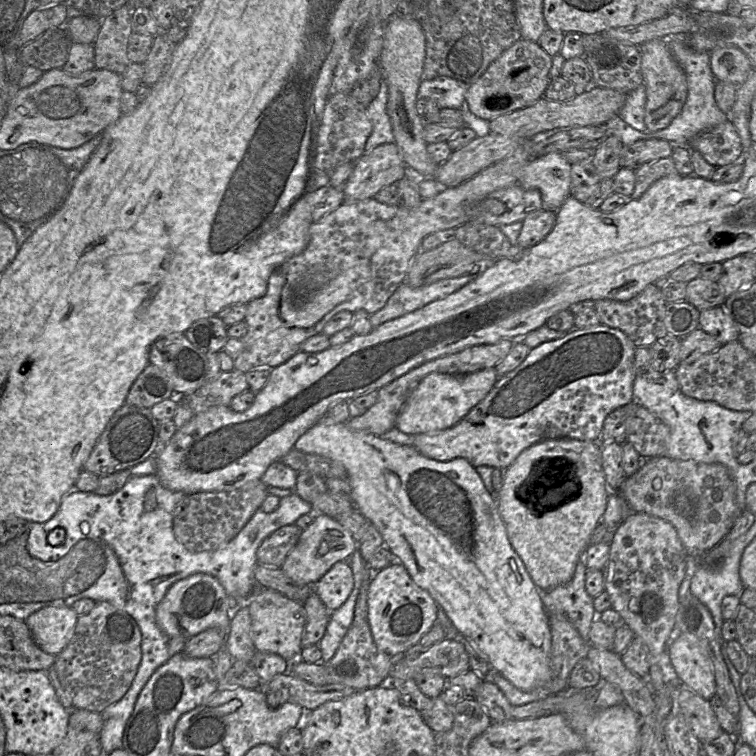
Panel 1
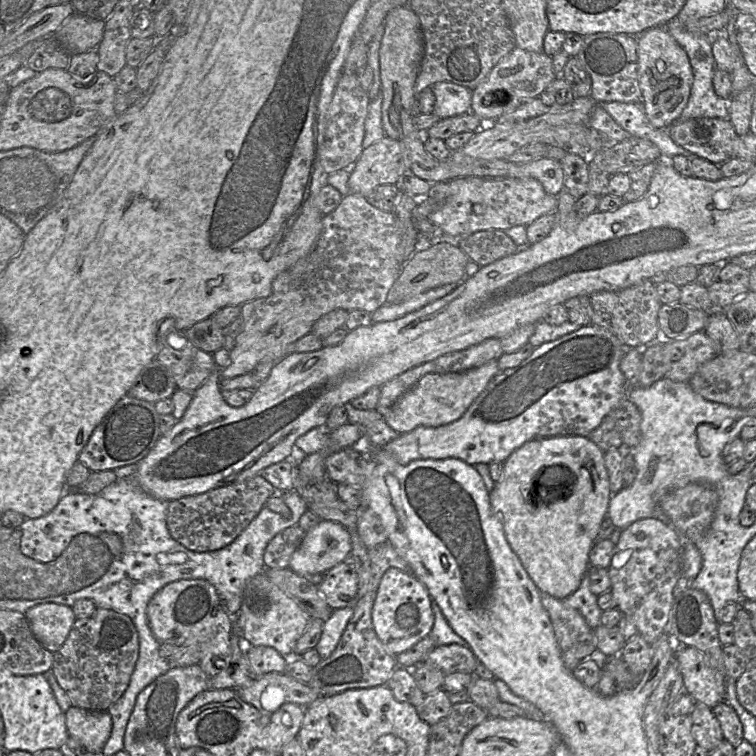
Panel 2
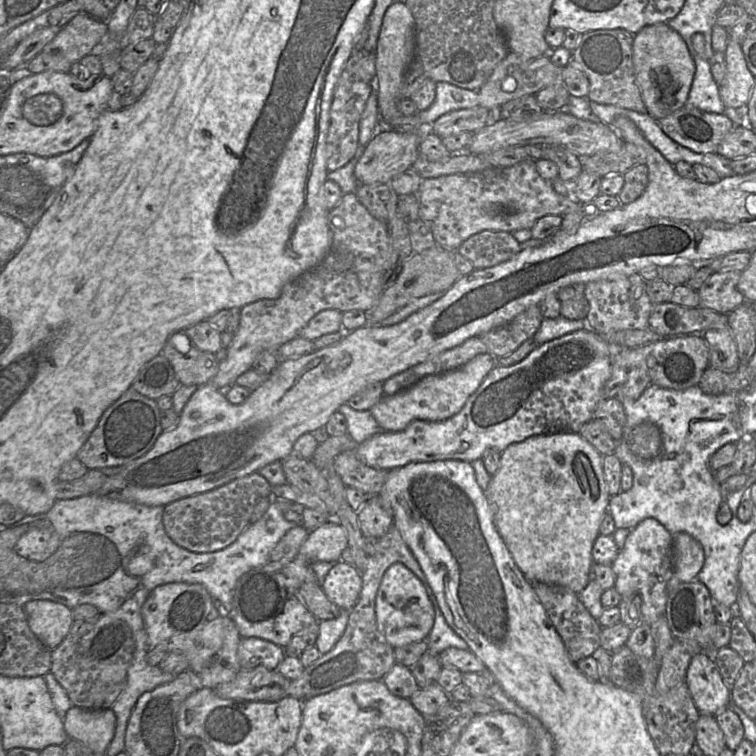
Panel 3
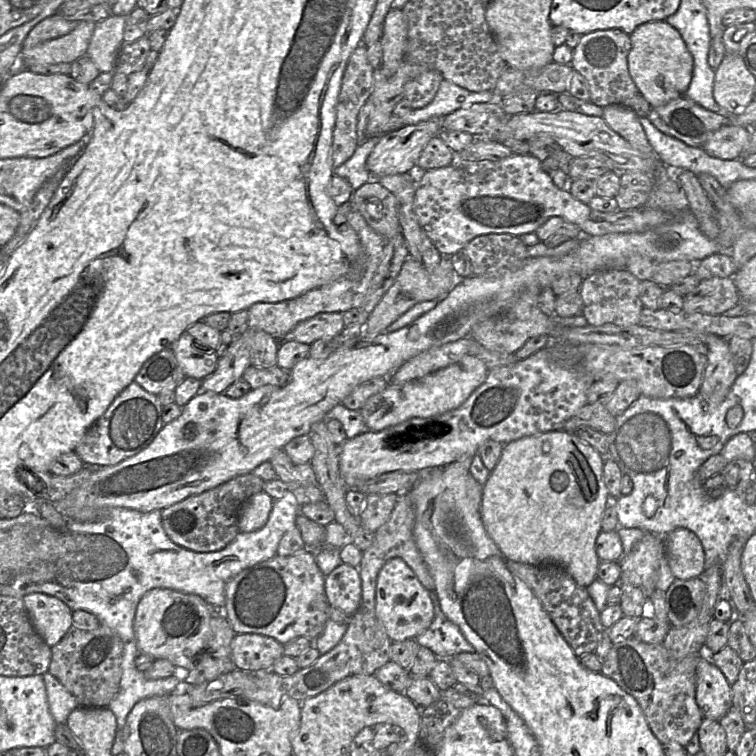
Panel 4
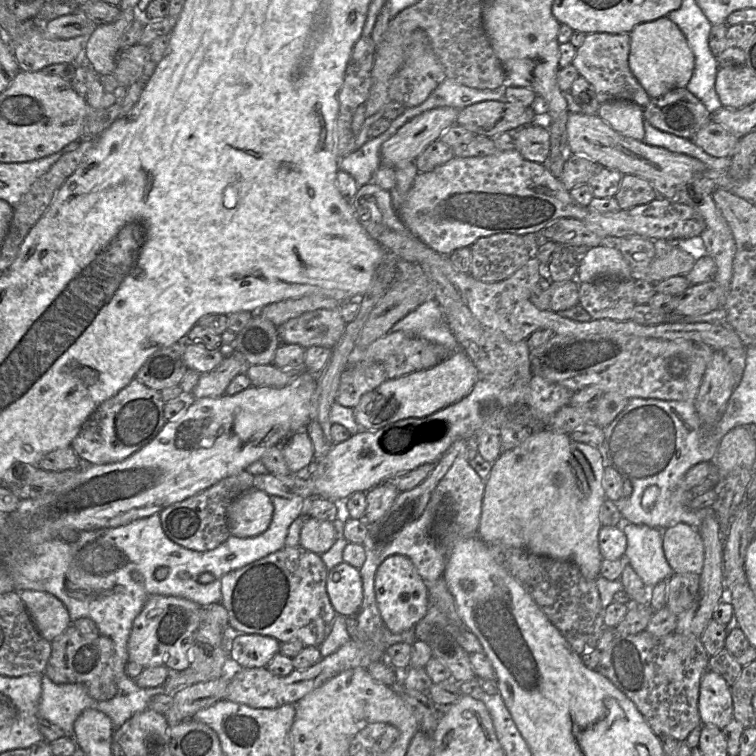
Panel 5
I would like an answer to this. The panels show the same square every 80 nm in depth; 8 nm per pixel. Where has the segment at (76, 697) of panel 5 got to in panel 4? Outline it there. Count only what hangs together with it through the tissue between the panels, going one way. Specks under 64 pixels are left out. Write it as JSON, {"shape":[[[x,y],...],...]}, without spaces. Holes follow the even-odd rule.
{"shape":[[[42,674],[49,711],[58,724],[66,724],[70,713],[79,707],[77,699],[54,676]]]}

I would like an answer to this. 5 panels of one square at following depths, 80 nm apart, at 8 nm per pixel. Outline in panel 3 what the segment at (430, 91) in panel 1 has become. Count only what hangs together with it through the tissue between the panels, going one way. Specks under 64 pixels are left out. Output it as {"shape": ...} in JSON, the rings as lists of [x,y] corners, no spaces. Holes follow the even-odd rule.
{"shape":[[[436,82],[436,97],[433,104],[416,114],[424,127],[429,127],[442,115],[456,110],[471,109],[477,105],[479,105],[478,91],[458,87],[448,82]]]}

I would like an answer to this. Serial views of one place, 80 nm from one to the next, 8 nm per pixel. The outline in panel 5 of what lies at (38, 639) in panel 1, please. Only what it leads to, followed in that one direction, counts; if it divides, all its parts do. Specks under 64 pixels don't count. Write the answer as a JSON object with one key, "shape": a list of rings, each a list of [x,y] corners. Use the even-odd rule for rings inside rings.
{"shape":[[[34,590],[20,592],[27,611],[40,635],[52,642],[71,624],[65,605],[54,595]]]}

